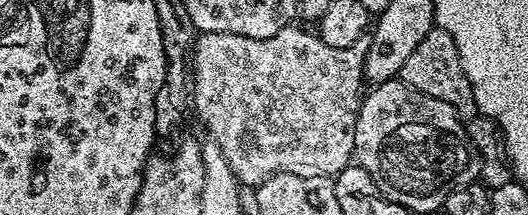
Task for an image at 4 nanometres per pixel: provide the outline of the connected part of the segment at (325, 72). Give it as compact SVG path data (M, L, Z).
M295 26L281 28L272 38L244 38L240 34L220 34L219 32L204 32L194 44L194 76L192 72L192 108L198 111L200 119L206 123L211 132L213 143L220 146L224 158L238 175L239 183L244 186L263 184L269 176L276 176L280 172L287 172L293 176L320 176L333 178L340 175L355 159L354 135L360 101L364 96L364 69L366 67L366 48L335 48L328 46L313 31L301 32Z

